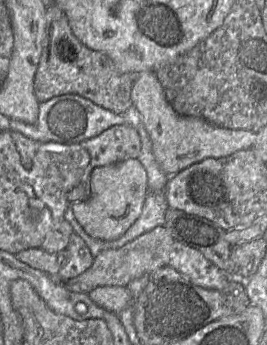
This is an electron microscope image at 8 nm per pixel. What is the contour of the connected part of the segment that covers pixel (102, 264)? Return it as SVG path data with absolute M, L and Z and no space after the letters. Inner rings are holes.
M164 225L157 226L120 248L101 251L94 257L92 265L86 271L67 280L61 280L58 277L57 282L61 283L66 289L79 293L89 293L100 286L126 287L133 279L151 273L163 266L168 266L174 242L174 238Z

